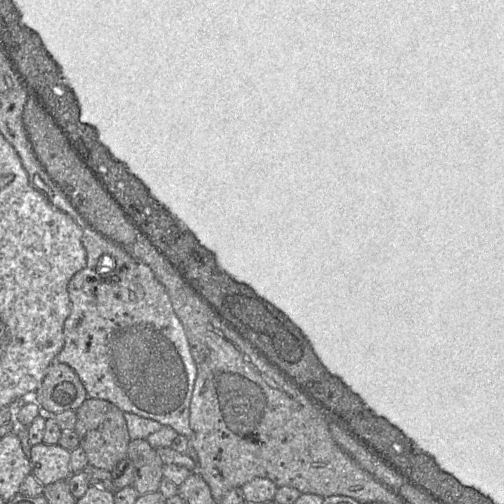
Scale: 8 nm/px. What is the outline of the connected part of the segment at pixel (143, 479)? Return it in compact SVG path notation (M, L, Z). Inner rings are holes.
M146 439L131 440L128 445L127 457L134 465L132 486L139 495L159 490L163 478L163 463Z

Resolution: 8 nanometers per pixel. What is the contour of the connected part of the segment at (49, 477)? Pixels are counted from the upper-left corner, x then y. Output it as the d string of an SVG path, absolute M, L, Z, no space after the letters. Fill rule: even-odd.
M40 443L31 447L31 474L43 485L59 480L68 480L72 474L70 469L70 453L59 444Z

